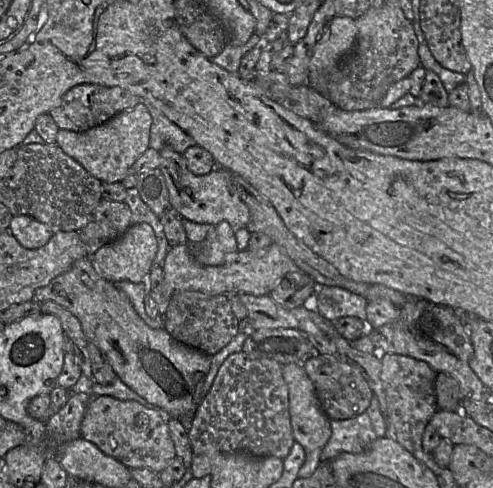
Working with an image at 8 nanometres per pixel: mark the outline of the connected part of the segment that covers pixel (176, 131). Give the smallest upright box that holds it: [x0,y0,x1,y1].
[143,102,197,154]

